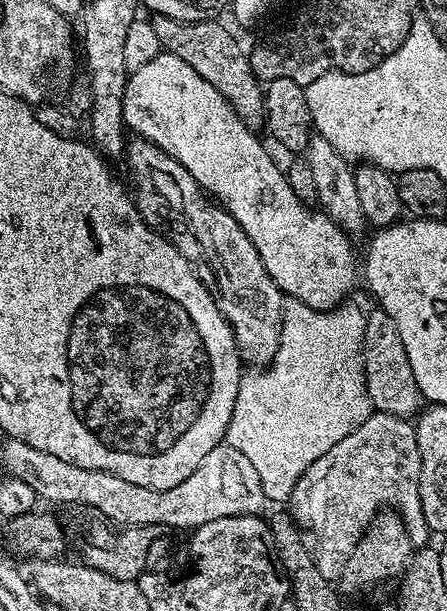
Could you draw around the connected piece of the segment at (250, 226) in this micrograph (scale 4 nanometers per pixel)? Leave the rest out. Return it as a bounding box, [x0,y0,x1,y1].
[123,51,357,309]

